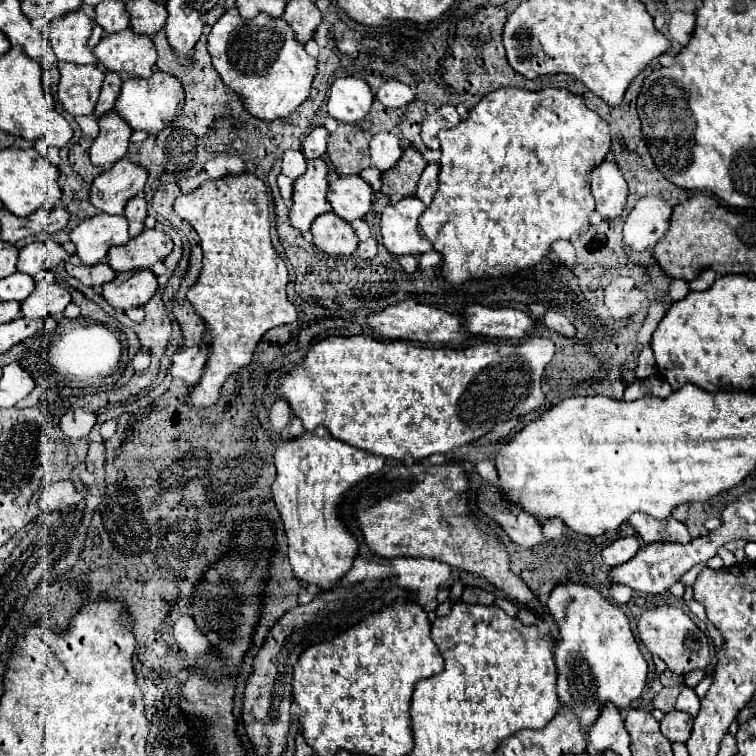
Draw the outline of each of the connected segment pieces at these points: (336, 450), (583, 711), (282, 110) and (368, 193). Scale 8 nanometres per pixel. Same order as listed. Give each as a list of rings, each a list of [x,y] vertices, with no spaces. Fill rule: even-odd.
[[[317,427],[315,431],[303,431],[299,437],[283,441],[275,449],[275,467],[277,479],[271,489],[285,523],[293,575],[303,585],[315,585],[321,591],[333,589],[353,567],[357,555],[355,537],[337,517],[339,501],[349,487],[377,473],[383,467],[383,457],[345,445],[325,427]]]
[[[583,581],[557,583],[549,595],[547,609],[559,625],[559,641],[555,645],[559,671],[557,695],[561,705],[579,717],[581,729],[587,733],[597,721],[605,701],[623,709],[641,695],[647,681],[647,661],[631,633],[629,617],[619,605],[609,603],[593,585]]]
[[[229,9],[213,25],[213,29],[207,37],[207,49],[211,53],[213,67],[221,75],[223,83],[241,97],[249,115],[253,115],[261,121],[275,121],[275,119],[289,117],[309,97],[311,81],[317,73],[317,59],[307,55],[305,45],[301,45],[293,37],[291,27],[285,25],[285,21],[281,21],[281,19],[271,19],[265,13],[261,13],[261,17],[257,15],[251,21],[243,21],[237,9]]]
[[[359,175],[339,177],[329,185],[327,201],[331,203],[333,213],[351,223],[353,219],[365,217],[365,213],[371,209],[373,191]]]

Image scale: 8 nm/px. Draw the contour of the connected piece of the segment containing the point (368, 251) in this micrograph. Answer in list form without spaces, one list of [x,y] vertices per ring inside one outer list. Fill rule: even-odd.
[[[375,239],[361,241],[359,247],[357,247],[357,253],[359,253],[363,259],[373,259],[373,257],[377,255],[377,241],[375,241]]]

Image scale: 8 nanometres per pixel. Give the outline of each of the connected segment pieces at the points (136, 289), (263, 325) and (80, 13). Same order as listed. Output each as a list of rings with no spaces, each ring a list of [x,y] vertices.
[[[149,269],[129,271],[119,273],[111,283],[105,283],[101,295],[111,307],[127,311],[131,307],[143,307],[155,295],[157,287],[157,279]]]
[[[241,173],[205,181],[193,193],[177,197],[173,209],[197,231],[203,249],[203,269],[187,299],[207,325],[211,341],[205,371],[187,403],[205,409],[217,403],[227,377],[251,363],[259,339],[269,329],[297,321],[297,309],[285,293],[287,267],[271,245],[269,195],[259,177]]]
[[[83,3],[77,11],[53,19],[47,23],[45,31],[59,61],[71,61],[79,65],[97,63],[93,47],[105,33],[99,25],[95,31],[95,11],[91,5]]]

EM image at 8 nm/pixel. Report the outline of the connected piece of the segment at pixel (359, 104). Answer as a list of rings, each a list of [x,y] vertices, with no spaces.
[[[341,77],[331,85],[327,111],[333,119],[343,123],[361,121],[373,103],[373,91],[363,79]]]

